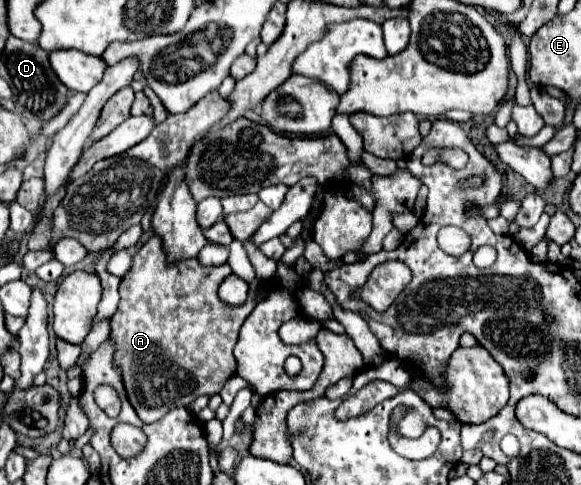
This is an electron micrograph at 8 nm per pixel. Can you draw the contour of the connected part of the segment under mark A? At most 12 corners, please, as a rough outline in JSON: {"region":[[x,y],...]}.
{"region":[[152,236],[120,284],[118,366],[144,424],[236,374],[228,264]]}

